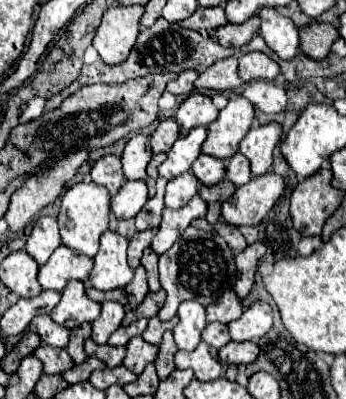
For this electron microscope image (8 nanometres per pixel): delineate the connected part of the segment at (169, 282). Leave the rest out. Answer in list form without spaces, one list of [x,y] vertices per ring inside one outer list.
[[[189,226],[177,240],[171,250],[159,256],[159,280],[167,292],[167,300],[159,310],[159,320],[171,320],[177,314],[177,308],[183,300],[197,300],[203,306],[217,302],[221,294],[233,288],[237,278],[233,252],[227,242],[213,232],[203,232]]]

